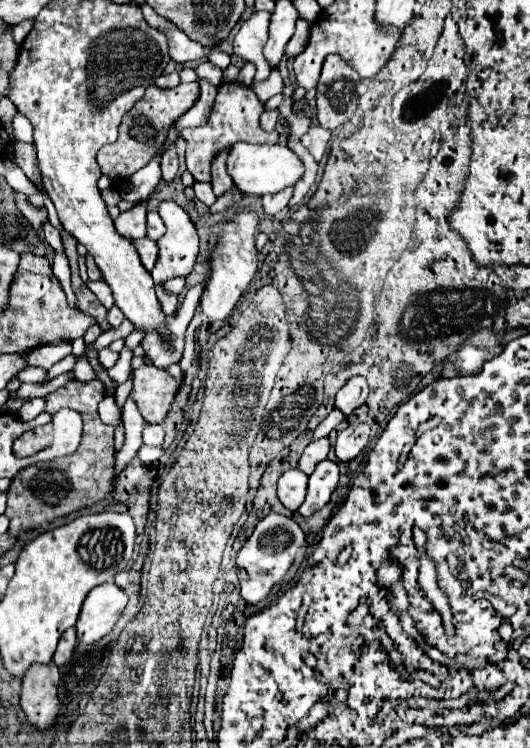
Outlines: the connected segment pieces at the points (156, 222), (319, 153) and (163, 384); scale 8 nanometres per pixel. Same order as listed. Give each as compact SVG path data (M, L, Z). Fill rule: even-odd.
M148 210L148 234L146 236L150 236L152 240L160 240L164 236L164 232L166 232L166 226L160 220L158 212L156 210Z
M312 124L310 130L302 136L302 144L310 150L310 154L314 156L316 162L322 160L328 140L330 140L330 132L328 132L328 128L322 128L320 124Z
M148 364L134 370L134 398L140 412L162 412L164 420L176 390L178 384L166 370Z

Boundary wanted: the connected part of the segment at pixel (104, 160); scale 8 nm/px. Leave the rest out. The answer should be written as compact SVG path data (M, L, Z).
M198 82L178 84L176 88L170 88L170 90L160 90L156 86L148 86L144 96L134 104L132 110L128 110L128 116L124 116L124 120L120 124L118 140L114 144L108 144L98 150L98 164L100 164L102 172L108 174L114 184L118 184L118 182L124 182L126 178L130 178L136 170L144 168L162 148L172 124L184 112L188 112L188 108L192 108L192 104L198 100L198 94L200 94Z

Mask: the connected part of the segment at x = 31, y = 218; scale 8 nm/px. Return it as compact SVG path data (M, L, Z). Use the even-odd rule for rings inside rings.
M14 192L14 200L16 200L16 206L18 206L18 210L22 212L22 216L30 222L32 230L38 234L40 242L46 246L46 256L48 256L48 258L52 258L54 250L48 246L48 242L46 242L46 238L44 238L44 230L42 230L44 222L48 220L46 208L34 208L34 206L28 202L28 198L26 198L24 194L20 194L20 192Z

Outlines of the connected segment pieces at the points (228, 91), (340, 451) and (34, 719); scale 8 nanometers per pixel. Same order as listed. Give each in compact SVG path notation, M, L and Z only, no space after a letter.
M224 82L218 88L218 96L212 108L212 114L204 126L198 128L186 128L182 138L186 140L186 166L194 180L198 182L210 182L210 166L214 158L224 150L230 148L236 142L250 142L250 144L278 144L278 132L264 132L260 128L260 114L266 110L266 104L244 86L238 86L236 82Z
M354 422L350 424L346 430L342 430L338 434L336 440L336 456L342 462L350 462L354 460L366 446L370 440L370 426L362 424L362 422Z
M32 664L22 678L20 706L36 730L48 730L60 712L60 670L56 664Z

